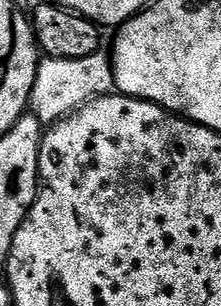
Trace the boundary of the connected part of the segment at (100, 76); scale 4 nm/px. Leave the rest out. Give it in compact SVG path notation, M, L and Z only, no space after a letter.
M98 51L83 59L45 57L37 66L31 113L43 123L60 121L62 117L69 116L88 101L110 96L114 89L113 62L108 52Z

